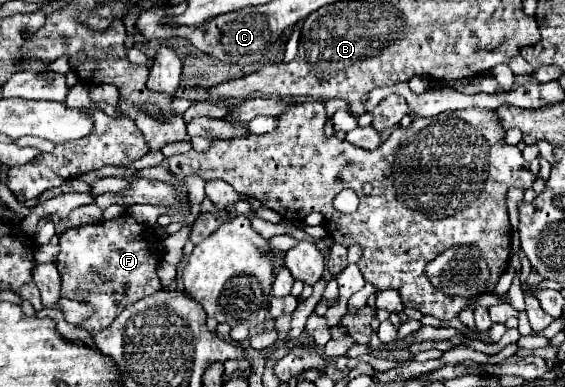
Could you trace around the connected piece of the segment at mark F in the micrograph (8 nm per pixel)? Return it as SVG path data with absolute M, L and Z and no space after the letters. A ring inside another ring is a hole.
M122 213L110 221L74 227L60 235L62 251L56 265L62 277L62 297L86 301L98 309L80 325L82 329L90 333L106 329L128 303L136 303L138 299L162 289L156 275L160 253L152 247L152 239L156 239L154 231L140 225L128 213Z

